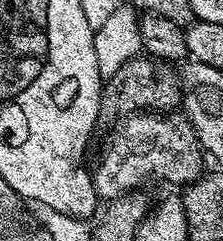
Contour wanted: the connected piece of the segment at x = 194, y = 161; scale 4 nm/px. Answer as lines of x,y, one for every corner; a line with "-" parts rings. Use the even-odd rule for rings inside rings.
141,111
119,122
96,169
91,170
96,196
101,202
117,201
133,192
143,181
169,181
187,187
205,172
205,154
196,129
180,111

